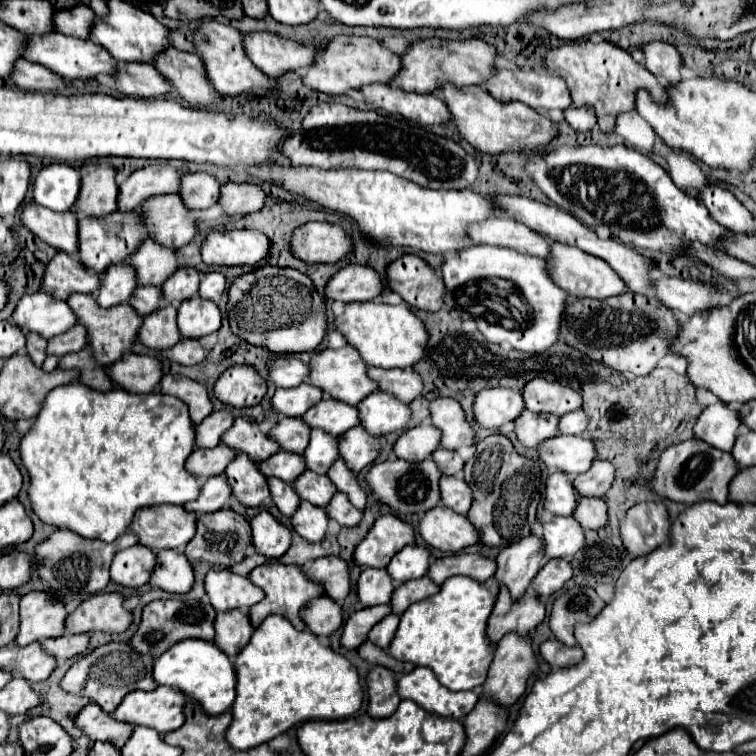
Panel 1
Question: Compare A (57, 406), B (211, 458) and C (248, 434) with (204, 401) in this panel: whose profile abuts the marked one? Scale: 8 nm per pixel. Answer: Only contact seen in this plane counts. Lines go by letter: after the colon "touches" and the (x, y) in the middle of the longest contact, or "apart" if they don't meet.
A: touches (180, 400)
B: apart
C: apart

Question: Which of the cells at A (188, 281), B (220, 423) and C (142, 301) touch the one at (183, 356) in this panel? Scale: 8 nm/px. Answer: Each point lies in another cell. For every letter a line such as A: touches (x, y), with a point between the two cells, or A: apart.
A: apart
B: apart
C: apart

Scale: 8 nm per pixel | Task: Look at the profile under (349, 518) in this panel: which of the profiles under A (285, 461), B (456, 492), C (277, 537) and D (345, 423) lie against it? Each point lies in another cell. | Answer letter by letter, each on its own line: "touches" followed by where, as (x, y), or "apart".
A: apart
B: apart
C: apart
D: apart

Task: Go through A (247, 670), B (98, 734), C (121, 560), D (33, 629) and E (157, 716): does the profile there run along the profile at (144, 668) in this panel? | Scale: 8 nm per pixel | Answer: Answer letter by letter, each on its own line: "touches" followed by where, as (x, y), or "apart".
A: apart
B: touches (101, 707)
C: apart
D: apart
E: touches (130, 693)

